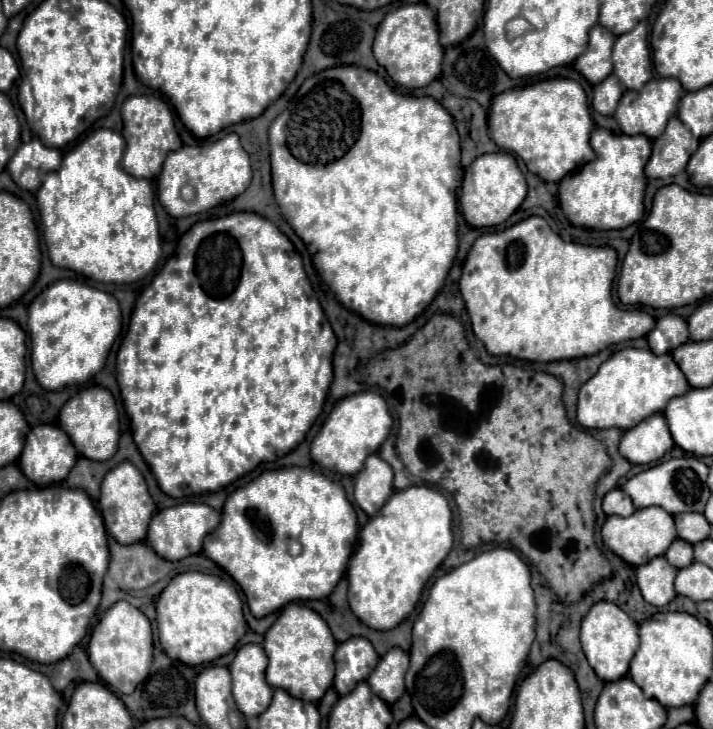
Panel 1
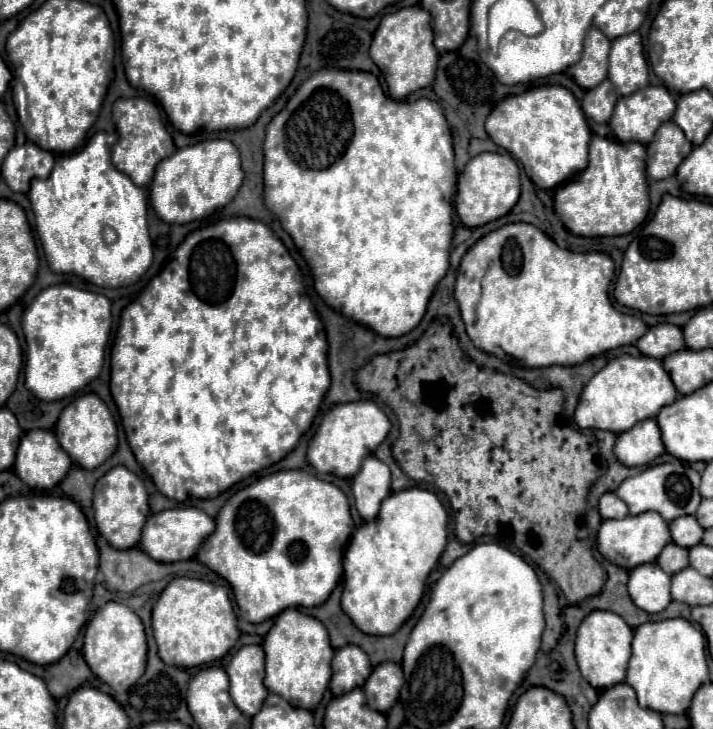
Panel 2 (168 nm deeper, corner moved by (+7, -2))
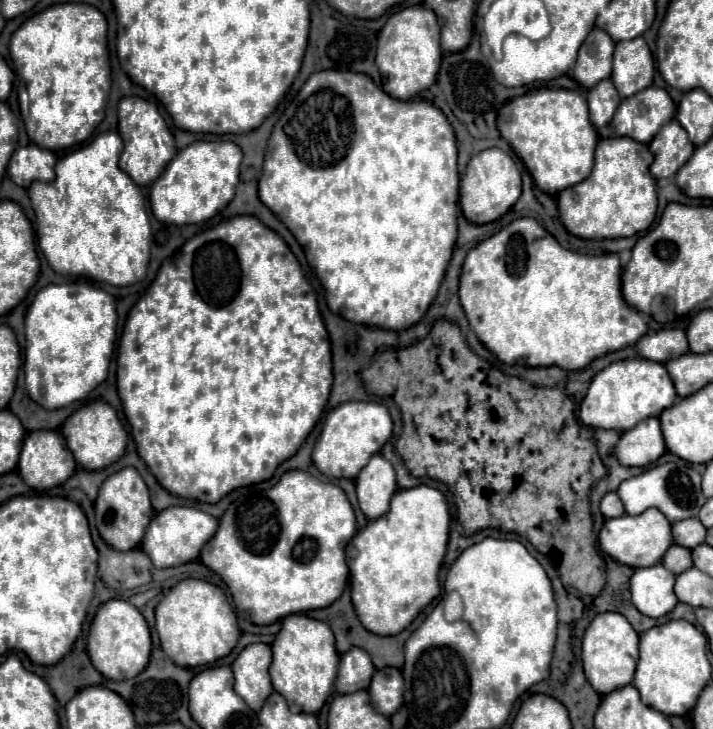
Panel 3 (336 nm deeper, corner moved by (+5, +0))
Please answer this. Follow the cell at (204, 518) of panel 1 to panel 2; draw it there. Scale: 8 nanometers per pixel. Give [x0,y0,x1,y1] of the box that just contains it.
[140,507,216,563]

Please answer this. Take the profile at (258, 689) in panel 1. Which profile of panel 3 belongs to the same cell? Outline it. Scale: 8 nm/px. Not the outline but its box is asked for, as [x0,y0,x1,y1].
[232,643,272,711]

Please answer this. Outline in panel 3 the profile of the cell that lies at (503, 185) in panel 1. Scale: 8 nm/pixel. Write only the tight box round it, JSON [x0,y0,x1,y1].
[460,149,520,223]

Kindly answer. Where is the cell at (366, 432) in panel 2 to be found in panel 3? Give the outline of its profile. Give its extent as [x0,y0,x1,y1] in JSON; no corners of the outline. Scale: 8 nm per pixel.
[312,401,392,479]

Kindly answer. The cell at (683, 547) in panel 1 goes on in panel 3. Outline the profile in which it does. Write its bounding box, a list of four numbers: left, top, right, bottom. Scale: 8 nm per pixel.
[662,545,692,575]

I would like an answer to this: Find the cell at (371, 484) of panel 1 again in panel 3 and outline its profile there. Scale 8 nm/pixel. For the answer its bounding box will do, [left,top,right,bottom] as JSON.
[356,453,396,519]

